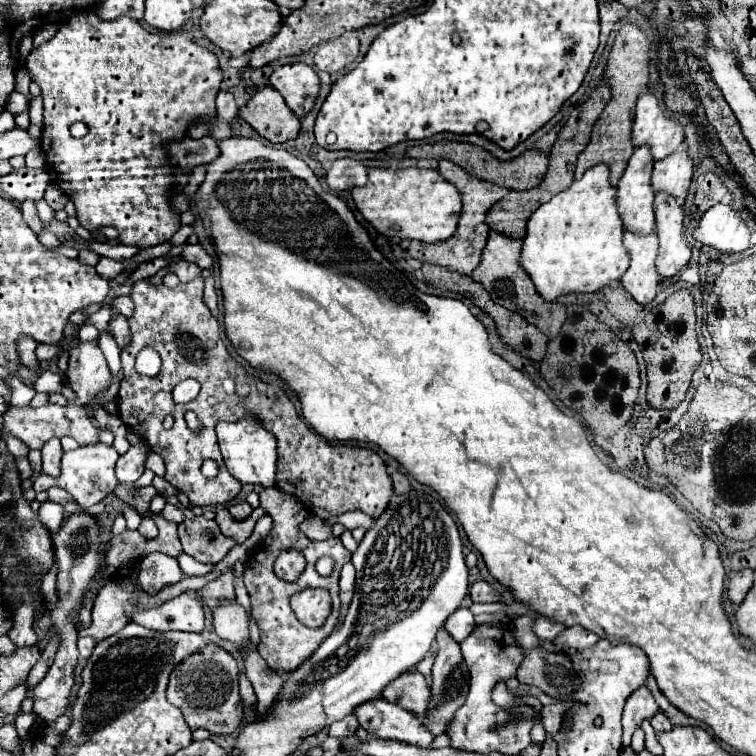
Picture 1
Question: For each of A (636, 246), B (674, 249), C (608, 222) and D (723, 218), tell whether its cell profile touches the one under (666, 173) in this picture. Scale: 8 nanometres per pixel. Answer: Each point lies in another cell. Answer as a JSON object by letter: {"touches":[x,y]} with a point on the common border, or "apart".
{"A":"apart","B":{"touches":[670,193]},"C":"apart","D":"apart"}

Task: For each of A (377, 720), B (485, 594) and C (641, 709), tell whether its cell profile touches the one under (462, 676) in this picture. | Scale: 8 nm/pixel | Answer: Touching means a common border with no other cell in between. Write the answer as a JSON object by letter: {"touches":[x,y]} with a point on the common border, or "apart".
{"A":{"touches":[428,728]},"B":"apart","C":"apart"}

